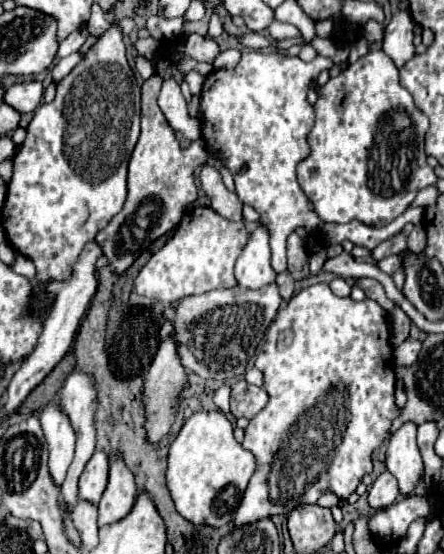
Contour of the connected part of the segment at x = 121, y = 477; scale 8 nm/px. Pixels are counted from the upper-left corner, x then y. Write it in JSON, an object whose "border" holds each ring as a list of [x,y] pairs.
{"border":[[[111,458],[109,468],[109,484],[99,502],[99,526],[107,526],[119,522],[133,510],[133,502],[137,500],[137,488],[133,474],[123,464],[121,458]]]}

